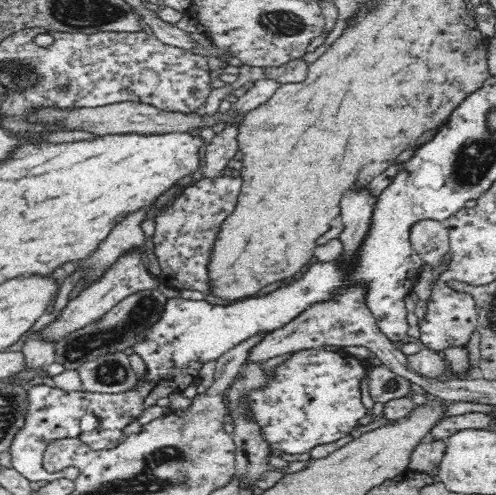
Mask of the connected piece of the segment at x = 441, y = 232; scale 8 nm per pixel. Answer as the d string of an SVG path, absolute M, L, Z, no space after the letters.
M438 220L416 222L410 228L409 242L420 259L431 267L439 266L450 252L449 229Z

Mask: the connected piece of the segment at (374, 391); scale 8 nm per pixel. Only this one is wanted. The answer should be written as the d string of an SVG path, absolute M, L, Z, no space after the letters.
M385 364L374 367L369 373L368 390L374 402L388 402L395 398L410 396L410 381L394 374Z

